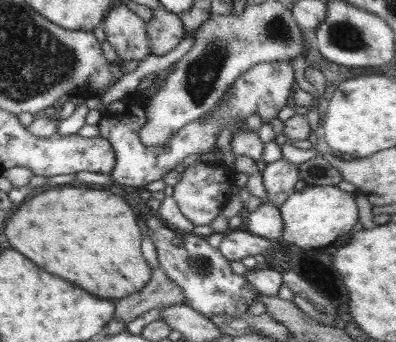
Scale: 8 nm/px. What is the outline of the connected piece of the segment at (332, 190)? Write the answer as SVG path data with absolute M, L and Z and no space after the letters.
M330 185L306 186L302 190L294 191L279 207L279 213L285 226L282 231L282 241L298 248L331 245L339 236L351 233L353 226L358 222L354 194L343 192L338 187Z

